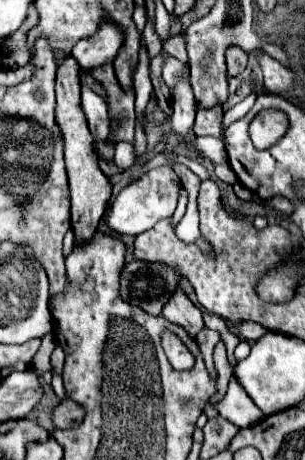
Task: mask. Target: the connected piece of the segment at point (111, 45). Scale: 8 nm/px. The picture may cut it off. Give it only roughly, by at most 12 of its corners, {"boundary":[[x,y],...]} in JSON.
{"boundary":[[101,19],[89,39],[73,45],[81,67],[95,69],[115,59],[123,29]]}

